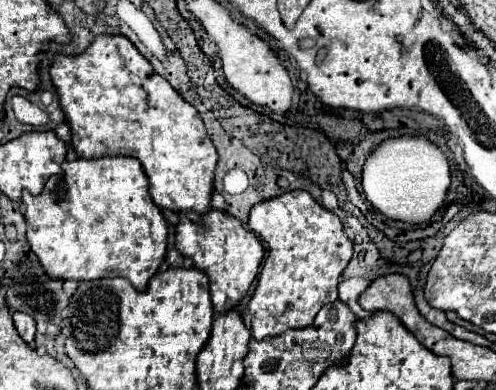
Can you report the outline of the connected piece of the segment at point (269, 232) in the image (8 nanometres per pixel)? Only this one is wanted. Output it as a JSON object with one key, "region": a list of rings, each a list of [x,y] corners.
{"region":[[[289,191],[279,197],[267,199],[251,209],[249,229],[257,233],[269,247],[269,255],[261,267],[259,279],[257,279],[257,289],[249,299],[249,311],[251,311],[251,331],[253,339],[261,341],[267,335],[279,335],[287,329],[293,327],[309,327],[319,313],[319,309],[329,303],[331,291],[333,291],[333,301],[337,299],[337,285],[339,285],[339,275],[347,267],[351,253],[353,253],[353,243],[347,239],[343,233],[343,225],[335,213],[329,209],[321,207],[307,191]]]}

